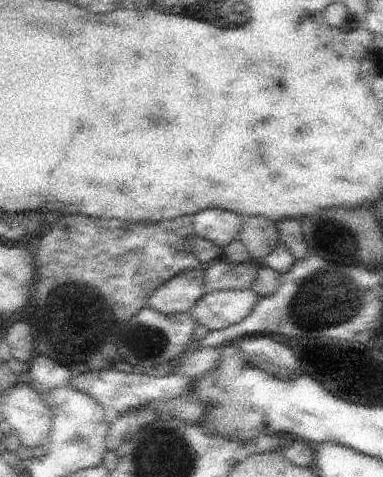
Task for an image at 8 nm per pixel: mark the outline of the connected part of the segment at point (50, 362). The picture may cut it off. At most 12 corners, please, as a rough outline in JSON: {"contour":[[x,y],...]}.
{"contour":[[36,354],[29,369],[37,392],[68,384],[72,368]]}

